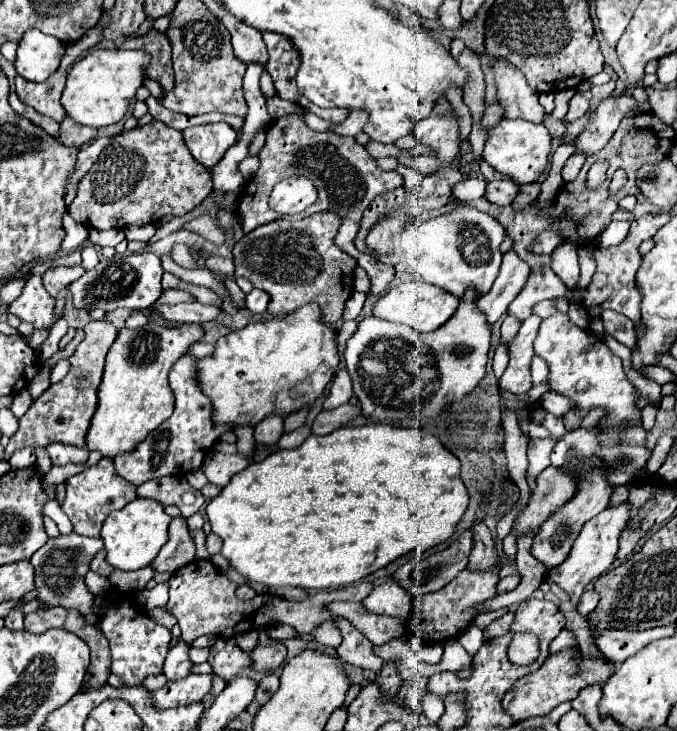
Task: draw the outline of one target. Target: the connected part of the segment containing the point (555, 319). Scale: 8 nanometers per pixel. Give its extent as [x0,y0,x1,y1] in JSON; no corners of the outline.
[535,313,645,445]

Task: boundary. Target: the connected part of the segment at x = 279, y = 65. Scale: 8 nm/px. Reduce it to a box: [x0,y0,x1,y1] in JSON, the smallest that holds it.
[263,33,349,123]

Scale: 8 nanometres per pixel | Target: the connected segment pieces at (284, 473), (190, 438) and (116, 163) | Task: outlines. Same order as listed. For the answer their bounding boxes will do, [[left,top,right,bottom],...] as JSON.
[[207,423,469,589],[115,355,231,487],[69,121,213,229]]

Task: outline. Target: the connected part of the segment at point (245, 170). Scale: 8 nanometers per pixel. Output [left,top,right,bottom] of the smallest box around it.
[239,157,259,181]

